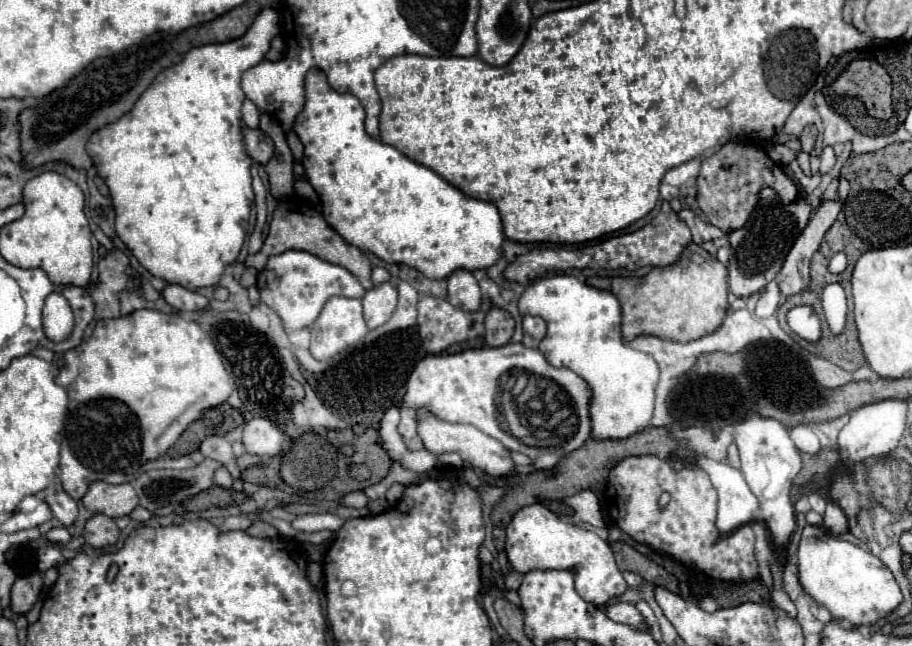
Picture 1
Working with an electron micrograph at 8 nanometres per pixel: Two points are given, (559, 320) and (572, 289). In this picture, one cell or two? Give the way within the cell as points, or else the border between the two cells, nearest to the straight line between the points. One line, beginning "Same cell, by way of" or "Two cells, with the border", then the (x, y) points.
Same cell, by way of (560, 305)

